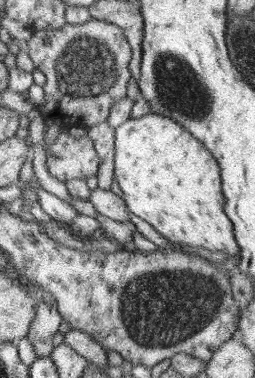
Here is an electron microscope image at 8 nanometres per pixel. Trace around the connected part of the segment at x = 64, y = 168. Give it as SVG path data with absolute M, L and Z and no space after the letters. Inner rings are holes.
M56 125L54 128L58 129L56 140L44 147L46 171L50 177L60 182L96 177L100 160L88 135L74 138L74 135L68 134L68 131L62 131Z

